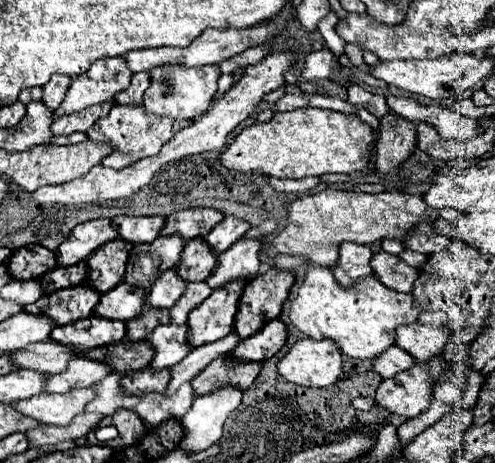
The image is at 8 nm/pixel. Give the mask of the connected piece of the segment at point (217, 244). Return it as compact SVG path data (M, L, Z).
M226 216L210 234L206 234L206 238L202 238L216 254L222 254L224 250L228 250L236 240L240 240L246 230L250 228L248 222L240 220L240 218L230 218Z

